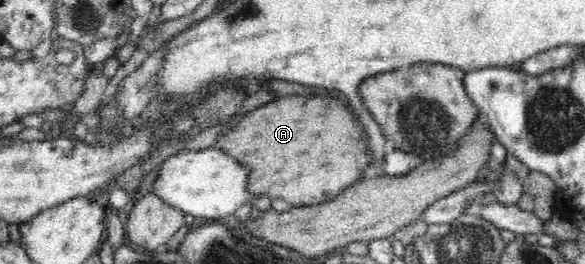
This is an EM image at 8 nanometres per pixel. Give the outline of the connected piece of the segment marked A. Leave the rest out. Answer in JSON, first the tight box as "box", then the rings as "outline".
{"box":[211,94,372,208],"outline":[[[294,94],[274,98],[243,114],[234,125],[218,135],[211,147],[222,150],[238,164],[248,168],[246,192],[250,192],[250,196],[284,199],[294,208],[330,201],[348,185],[371,174],[372,156],[362,124],[348,107],[329,96]]]}

